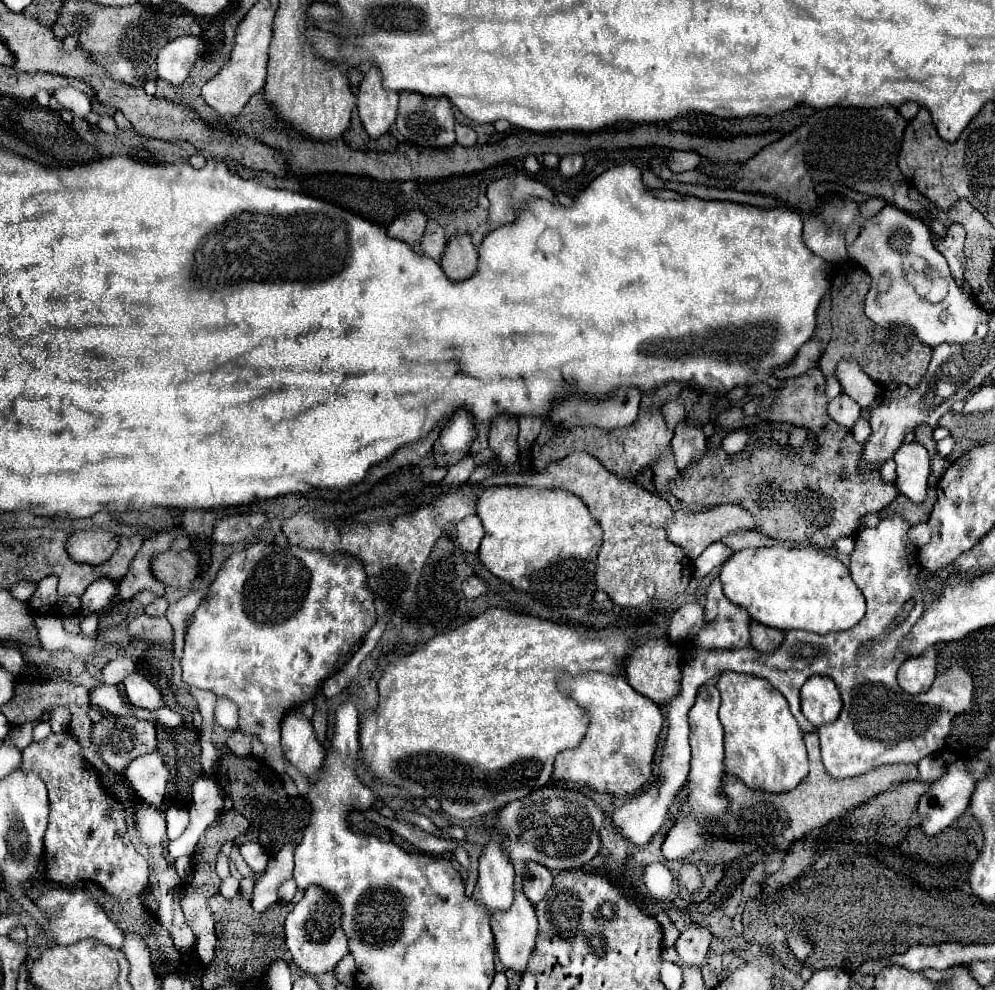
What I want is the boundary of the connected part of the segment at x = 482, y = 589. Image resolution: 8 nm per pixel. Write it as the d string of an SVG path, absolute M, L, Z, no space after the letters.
M469 576L463 582L463 592L465 592L467 598L477 598L477 596L481 596L481 594L487 592L487 584L479 576Z

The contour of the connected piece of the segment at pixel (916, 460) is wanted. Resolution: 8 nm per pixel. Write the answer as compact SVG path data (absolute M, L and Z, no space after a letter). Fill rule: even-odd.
M915 440L903 442L893 460L897 462L897 490L915 504L923 502L929 478L929 454L925 446Z

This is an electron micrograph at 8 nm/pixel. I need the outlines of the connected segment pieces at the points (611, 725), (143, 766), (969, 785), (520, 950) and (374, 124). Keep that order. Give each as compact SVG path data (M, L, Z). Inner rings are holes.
M585 672L583 676L563 676L561 690L591 714L589 730L583 742L573 750L563 750L555 758L553 778L587 786L613 796L631 796L641 792L653 776L653 756L663 728L661 708L639 696L625 676L609 676L603 672Z
M159 752L135 758L123 770L123 776L145 804L155 806L155 808L163 804L169 770L165 768L163 756Z
M963 762L949 764L947 772L919 798L917 812L921 816L923 832L927 836L939 834L957 820L967 810L975 784L977 780L969 774Z
M515 892L513 906L491 916L491 928L501 964L523 974L537 938L537 916L533 904L525 898L523 892Z
M373 66L367 70L359 94L357 94L357 112L363 122L363 128L371 138L383 136L397 116L399 92L383 88L379 70Z

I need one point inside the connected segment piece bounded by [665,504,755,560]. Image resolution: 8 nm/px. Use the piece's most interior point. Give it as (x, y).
(693, 532)

